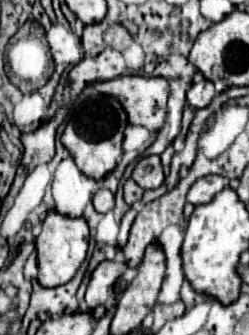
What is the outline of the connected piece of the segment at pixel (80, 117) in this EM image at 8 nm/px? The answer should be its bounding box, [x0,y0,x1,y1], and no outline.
[60,96,128,180]

